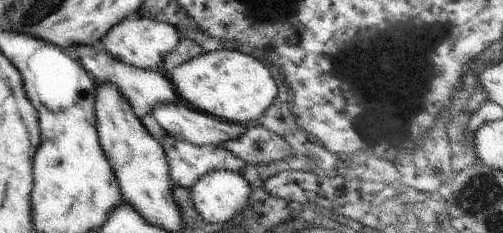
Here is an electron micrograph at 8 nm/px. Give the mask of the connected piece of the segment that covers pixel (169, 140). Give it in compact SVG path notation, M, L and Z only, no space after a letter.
M165 131L162 142L173 184L191 189L202 176L213 170L227 170L243 175L248 163L221 146L195 145L178 140Z

